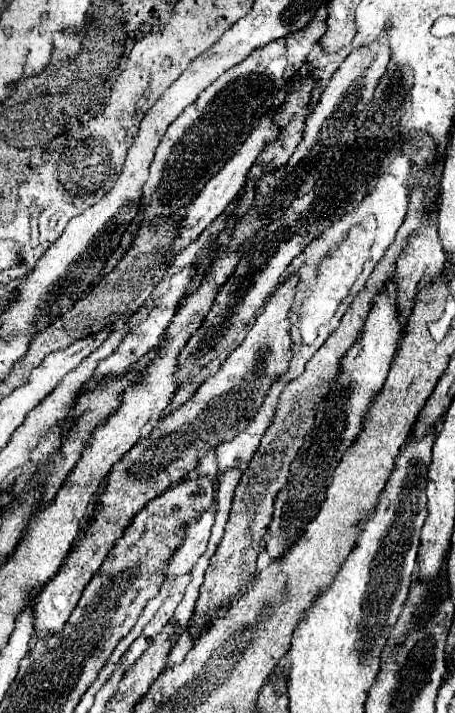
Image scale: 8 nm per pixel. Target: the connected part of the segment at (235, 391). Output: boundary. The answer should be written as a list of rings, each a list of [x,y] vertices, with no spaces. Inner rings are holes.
[[[291,273],[267,299],[263,313],[257,315],[243,343],[221,363],[219,371],[209,377],[185,405],[167,413],[149,437],[139,439],[133,449],[113,465],[99,495],[103,505],[101,513],[95,517],[95,523],[87,535],[75,541],[53,581],[49,581],[33,599],[33,635],[37,639],[55,635],[63,629],[73,607],[77,607],[81,591],[101,567],[105,555],[109,555],[113,549],[113,543],[121,539],[125,527],[129,527],[133,521],[133,515],[137,515],[137,511],[141,511],[151,499],[165,493],[173,483],[179,483],[189,471],[193,471],[209,447],[213,449],[219,443],[231,441],[237,433],[247,429],[249,421],[263,405],[271,385],[289,371],[289,361],[293,357],[289,311],[293,307],[297,283],[297,273]]]

